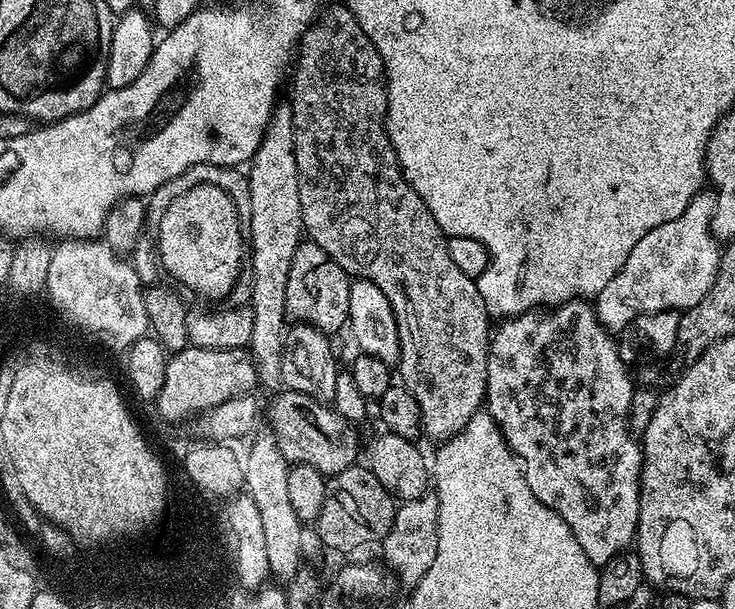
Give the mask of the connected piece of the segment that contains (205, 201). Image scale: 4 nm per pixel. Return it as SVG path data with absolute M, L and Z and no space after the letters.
M214 182L190 186L162 214L162 222L155 232L160 267L177 280L175 283L181 289L189 288L208 300L223 301L237 287L244 239L242 212L226 190Z

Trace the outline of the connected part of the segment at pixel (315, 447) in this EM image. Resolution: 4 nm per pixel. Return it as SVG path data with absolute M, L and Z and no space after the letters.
M281 391L272 409L267 409L266 416L272 419L270 432L276 436L277 445L289 465L305 464L321 472L325 478L331 478L342 470L357 463L356 455L360 452L360 436L356 433L357 425L338 414L335 408L319 404L314 398L297 392Z

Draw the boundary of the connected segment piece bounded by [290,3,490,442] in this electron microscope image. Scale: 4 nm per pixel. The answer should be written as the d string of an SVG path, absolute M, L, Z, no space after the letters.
M343 3L336 4L333 8L325 7L320 15L312 21L300 36L298 45L298 59L294 64L294 71L290 76L290 84L292 80L292 97L290 103L292 106L292 121L294 122L294 150L296 151L296 161L298 162L298 202L302 206L302 222L304 223L304 231L307 239L311 243L322 246L322 250L326 250L326 254L330 254L330 258L334 258L334 262L338 262L338 266L342 266L342 270L348 272L349 277L369 280L374 282L374 286L378 286L378 290L382 290L382 294L386 294L386 298L390 298L390 306L394 310L394 318L398 326L398 338L400 339L400 362L398 365L398 380L404 385L406 390L410 390L410 394L414 394L414 402L418 402L418 410L420 411L420 426L423 435L429 436L435 442L443 442L454 438L462 430L462 426L466 426L466 422L470 422L470 418L474 418L476 412L481 411L482 405L485 403L488 395L488 383L486 382L486 362L488 361L488 342L490 339L490 317L486 310L486 302L482 302L482 294L478 294L478 286L475 280L472 280L466 274L462 274L462 270L458 270L458 266L454 266L453 260L450 259L450 250L448 249L448 237L444 235L444 231L438 226L438 222L434 222L434 214L430 214L430 206L426 206L426 202L422 202L422 198L418 198L418 190L414 190L414 186L410 186L410 182L406 182L406 178L400 169L400 163L396 157L394 146L388 137L386 121L388 118L388 86L384 78L384 63L378 54L378 50L374 46L374 42L370 42L370 38L366 34L366 30L362 30L362 26L358 26L358 18L354 18L354 14Z

